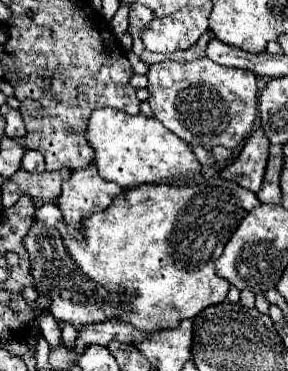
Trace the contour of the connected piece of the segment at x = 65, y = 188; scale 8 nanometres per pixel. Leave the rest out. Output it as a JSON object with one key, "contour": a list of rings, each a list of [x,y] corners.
{"contour":[[[90,161],[88,169],[70,173],[62,185],[62,195],[58,197],[58,207],[64,213],[70,233],[80,237],[80,219],[88,213],[108,209],[120,191],[120,185],[114,185],[114,181],[104,181],[98,175],[94,161]]]}

